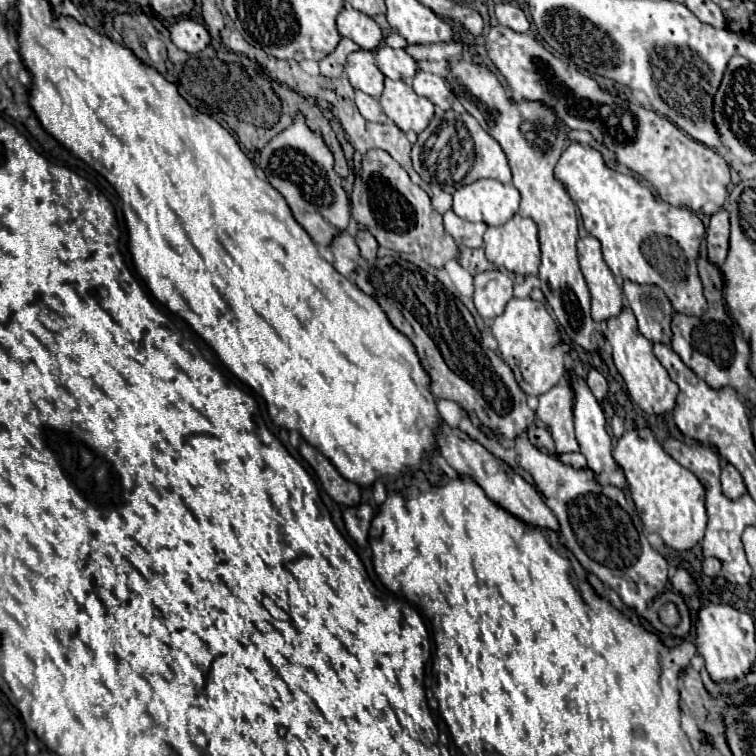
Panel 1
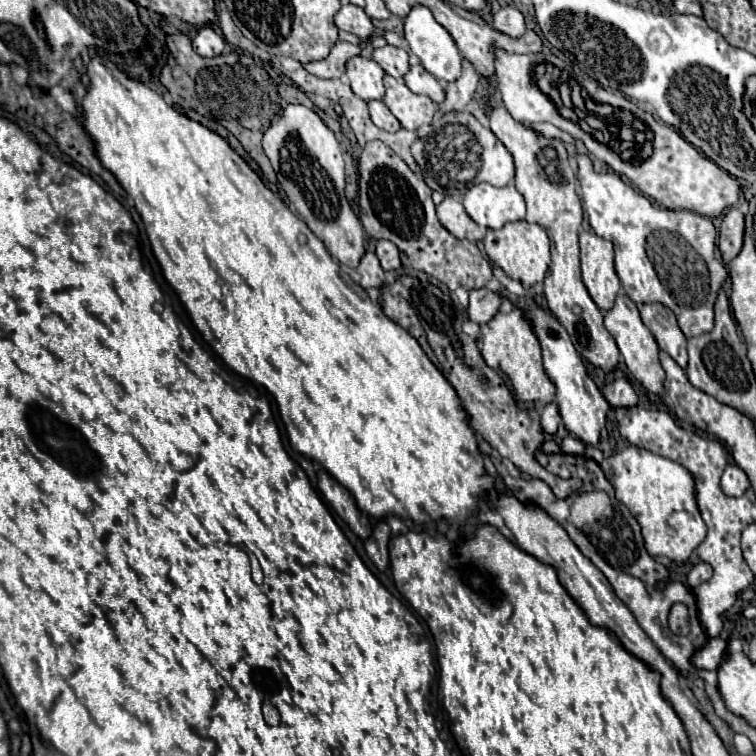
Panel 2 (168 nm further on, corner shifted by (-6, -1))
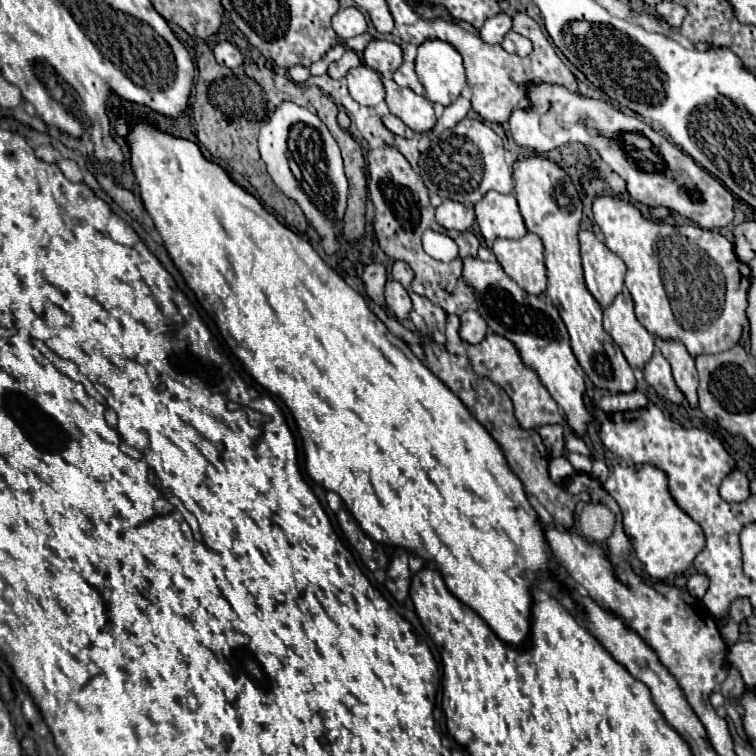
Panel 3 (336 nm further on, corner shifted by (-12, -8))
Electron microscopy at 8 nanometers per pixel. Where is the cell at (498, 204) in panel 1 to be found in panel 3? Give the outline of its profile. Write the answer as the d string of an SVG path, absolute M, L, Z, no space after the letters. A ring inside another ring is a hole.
M490 190L474 204L480 232L490 246L496 238L522 238L528 228L520 214L514 194L500 194Z

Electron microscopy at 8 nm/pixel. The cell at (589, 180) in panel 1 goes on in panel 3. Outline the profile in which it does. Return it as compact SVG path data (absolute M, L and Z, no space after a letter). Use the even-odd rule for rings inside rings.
M596 196L592 202L594 220L604 234L606 246L626 262L626 288L634 298L638 322L652 334L684 342L692 356L716 354L740 342L746 324L746 292L750 286L750 270L742 264L722 234L698 228L692 224L670 226L664 222L648 220L640 210L624 198Z

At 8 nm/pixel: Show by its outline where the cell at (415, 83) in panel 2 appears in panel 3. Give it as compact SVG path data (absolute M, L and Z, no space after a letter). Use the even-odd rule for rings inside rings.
M404 62L404 64L394 72L392 78L394 78L394 82L396 82L398 86L410 88L410 90L414 90L414 92L420 94L420 96L426 94L426 92L424 92L424 86L422 86L420 80L418 80L418 74L416 74L412 62Z

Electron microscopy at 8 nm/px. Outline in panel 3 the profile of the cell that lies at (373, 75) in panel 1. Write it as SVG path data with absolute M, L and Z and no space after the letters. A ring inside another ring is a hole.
M360 64L346 74L350 96L362 106L378 106L384 102L386 90L382 86L382 78L374 68Z

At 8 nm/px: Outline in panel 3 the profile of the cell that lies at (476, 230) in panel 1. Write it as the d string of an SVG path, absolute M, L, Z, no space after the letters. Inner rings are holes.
M444 200L436 208L436 220L446 230L464 232L464 230L470 230L470 226L476 222L476 216L470 206L464 206L464 204L452 202L452 200Z

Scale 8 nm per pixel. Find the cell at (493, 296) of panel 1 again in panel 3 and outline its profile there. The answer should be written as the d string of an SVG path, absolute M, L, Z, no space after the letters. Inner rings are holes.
M468 310L460 316L462 320L462 326L460 326L460 336L462 340L470 342L470 344L478 344L480 340L484 340L486 336L486 330L488 330L488 324L486 320L480 316L478 310Z

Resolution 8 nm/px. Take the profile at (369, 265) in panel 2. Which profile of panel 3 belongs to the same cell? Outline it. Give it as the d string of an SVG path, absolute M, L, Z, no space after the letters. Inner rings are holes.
M388 278L386 286L384 286L384 298L386 298L386 306L394 312L394 316L398 320L406 320L408 318L412 302L410 302L410 296L408 296L406 288L400 282Z

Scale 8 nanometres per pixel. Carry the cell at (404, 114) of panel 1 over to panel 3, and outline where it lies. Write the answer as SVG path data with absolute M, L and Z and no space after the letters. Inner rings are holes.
M390 76L384 78L386 104L394 116L398 116L414 132L430 132L436 124L432 102L418 96L410 88L400 88Z

